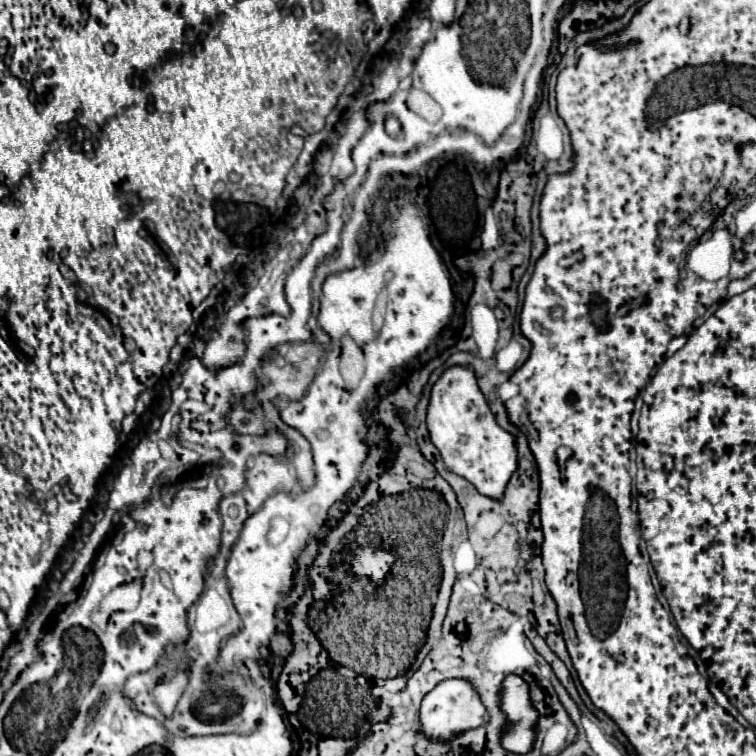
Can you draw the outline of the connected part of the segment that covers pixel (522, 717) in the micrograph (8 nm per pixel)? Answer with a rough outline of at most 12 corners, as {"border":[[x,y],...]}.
{"border":[[508,678],[502,708],[514,726],[506,738],[522,742],[506,750],[532,750],[532,726],[538,712],[530,706],[528,688]]}

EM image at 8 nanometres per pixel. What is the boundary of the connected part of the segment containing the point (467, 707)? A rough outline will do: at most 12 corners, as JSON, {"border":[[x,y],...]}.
{"border":[[448,678],[424,696],[426,740],[452,736],[488,720],[472,682]]}

